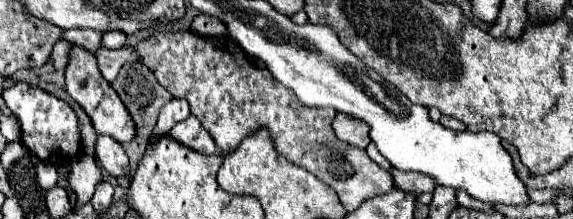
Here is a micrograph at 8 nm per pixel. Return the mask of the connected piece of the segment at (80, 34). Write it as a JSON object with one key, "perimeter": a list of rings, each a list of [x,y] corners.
{"perimeter":[[[66,29],[66,31],[62,31],[62,39],[66,39],[72,45],[78,45],[86,51],[96,51],[96,49],[100,49],[102,33],[92,31],[92,29]]]}

